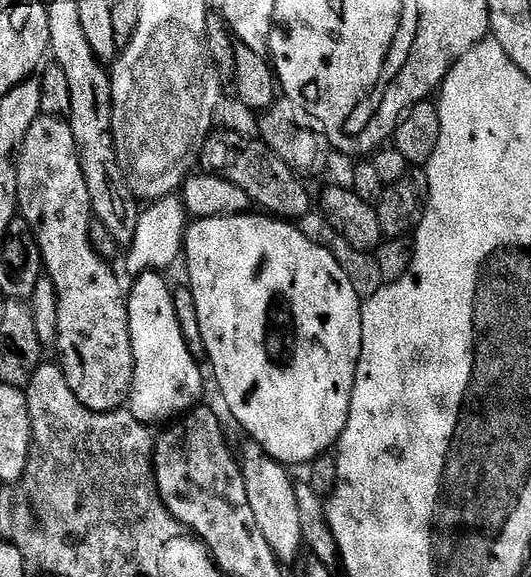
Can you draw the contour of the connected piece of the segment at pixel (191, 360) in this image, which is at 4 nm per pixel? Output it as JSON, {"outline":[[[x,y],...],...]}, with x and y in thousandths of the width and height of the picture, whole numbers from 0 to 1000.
{"outline":[[[298,471],[258,477],[250,484],[252,497],[243,497],[237,525],[250,610],[250,666],[245,669],[241,709],[252,724],[281,738],[294,738],[298,731],[315,733],[352,716],[379,695],[384,676],[379,633],[347,596],[347,575],[339,575],[339,555],[331,555],[328,503],[305,480]]]}

